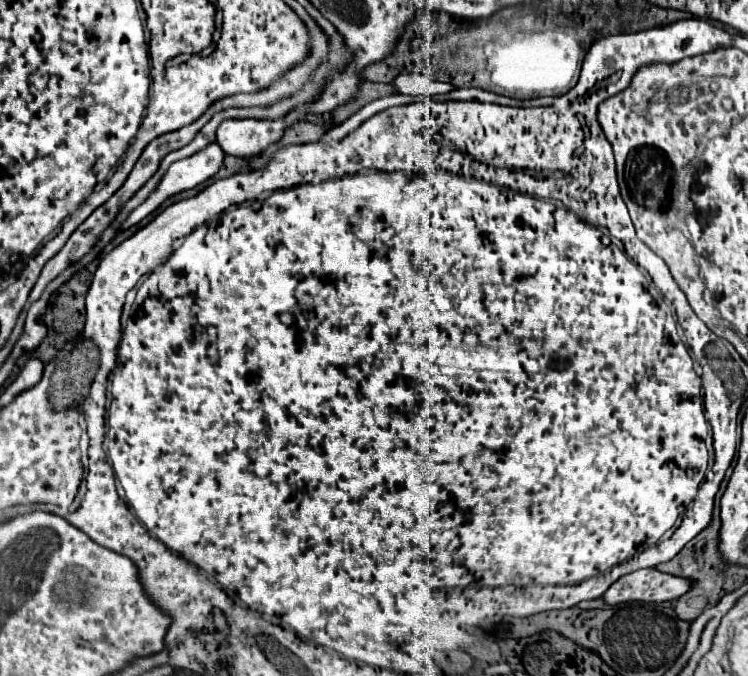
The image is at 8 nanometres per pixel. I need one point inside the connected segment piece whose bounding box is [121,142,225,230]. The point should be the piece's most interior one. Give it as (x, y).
(185, 174)

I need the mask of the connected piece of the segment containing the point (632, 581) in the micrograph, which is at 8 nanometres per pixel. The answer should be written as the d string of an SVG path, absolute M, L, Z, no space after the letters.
M643 568L619 578L605 594L603 600L609 606L625 602L671 602L683 596L691 588L689 578L663 574L657 568Z

